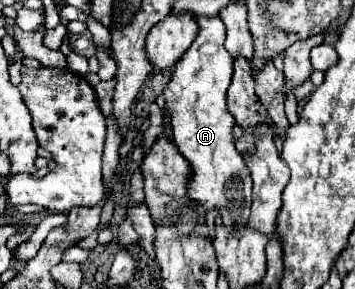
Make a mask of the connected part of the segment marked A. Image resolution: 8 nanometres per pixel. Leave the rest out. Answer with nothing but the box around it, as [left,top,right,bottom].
[164,16,252,230]

